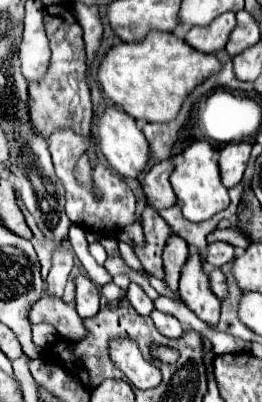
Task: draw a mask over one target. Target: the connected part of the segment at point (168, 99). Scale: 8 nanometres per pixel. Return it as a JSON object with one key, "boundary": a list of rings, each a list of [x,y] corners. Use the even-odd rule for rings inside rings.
{"boundary":[[[149,33],[141,43],[117,43],[99,67],[103,93],[135,119],[151,123],[173,121],[181,111],[185,97],[211,75],[221,71],[217,55],[201,53],[173,33]]]}

